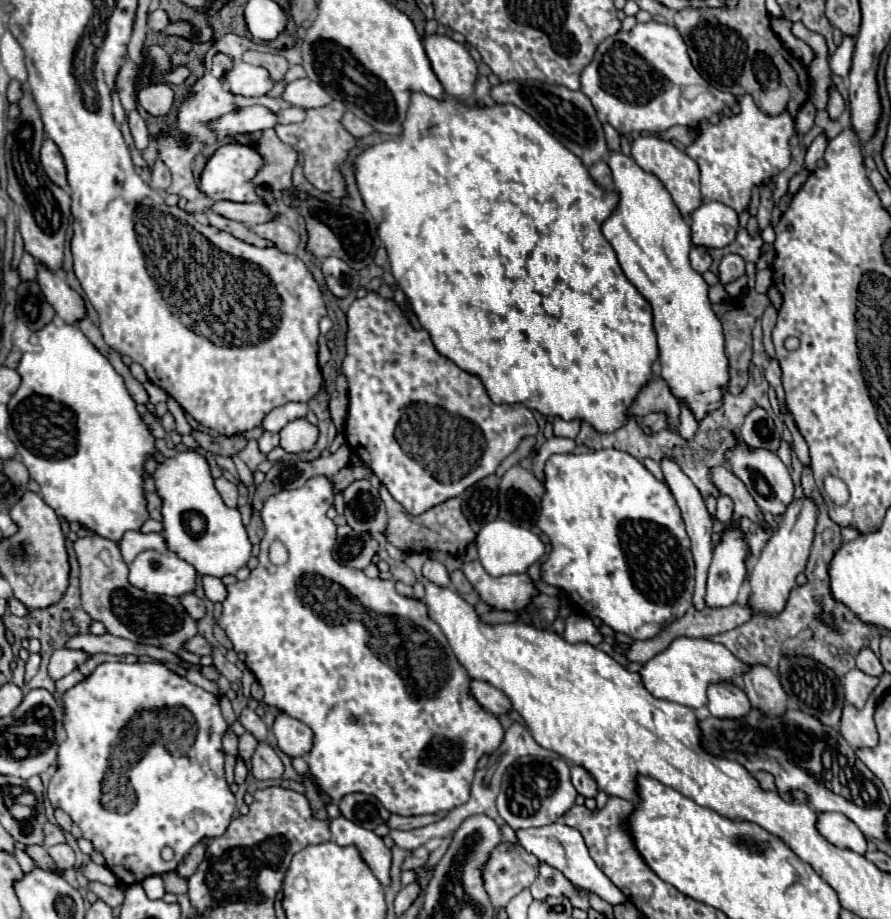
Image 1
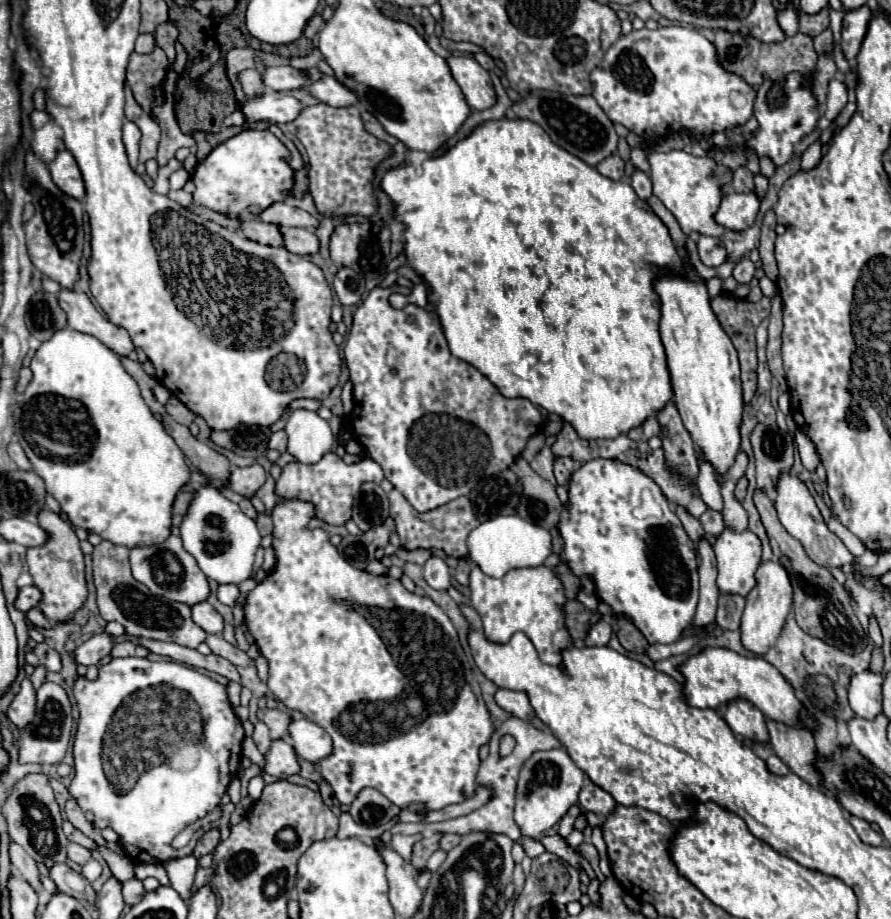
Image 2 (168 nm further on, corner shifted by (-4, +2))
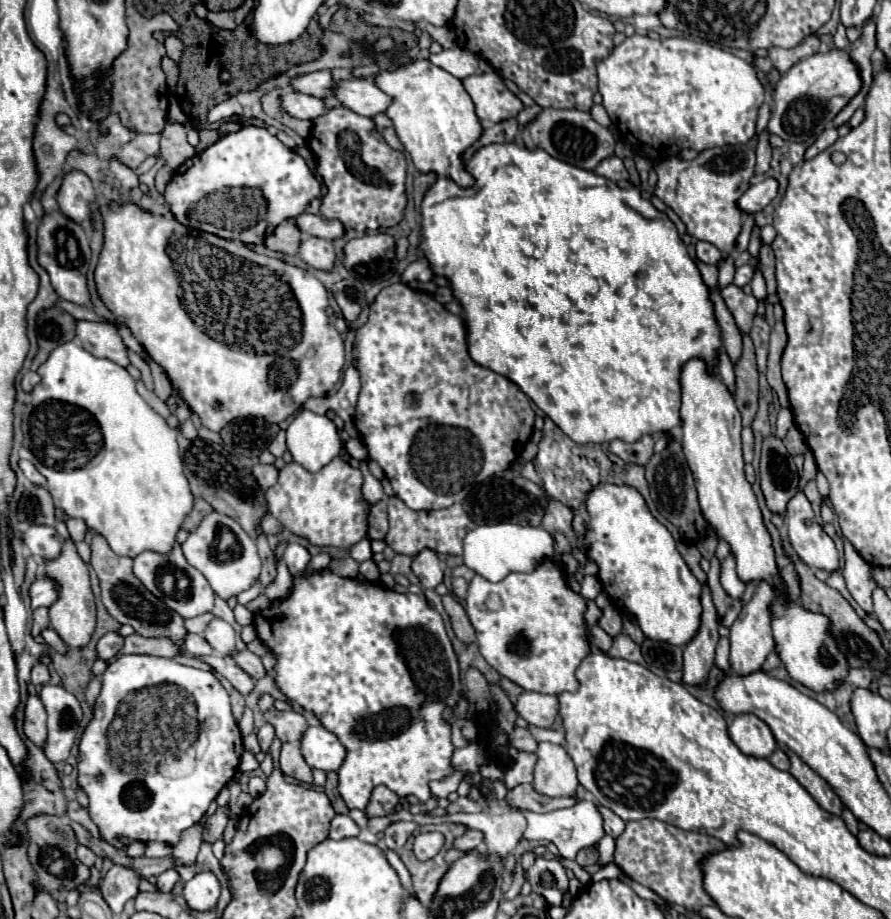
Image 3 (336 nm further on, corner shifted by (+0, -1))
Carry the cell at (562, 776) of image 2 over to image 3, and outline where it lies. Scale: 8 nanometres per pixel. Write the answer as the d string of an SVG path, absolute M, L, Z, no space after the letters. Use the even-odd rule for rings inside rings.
M539 743L537 757L539 761L535 765L533 787L549 797L575 795L579 781L573 759L565 751L565 747L553 743Z

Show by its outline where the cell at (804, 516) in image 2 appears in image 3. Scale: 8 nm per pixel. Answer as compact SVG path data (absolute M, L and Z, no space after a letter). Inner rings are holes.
M799 491L799 495L795 495L795 499L791 499L791 503L787 505L785 525L789 533L789 543L805 565L831 573L839 571L837 547L817 523L815 513L803 491Z

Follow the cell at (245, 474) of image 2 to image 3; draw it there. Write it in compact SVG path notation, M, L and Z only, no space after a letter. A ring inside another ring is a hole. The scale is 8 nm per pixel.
M257 463L257 465L253 467L253 475L257 477L257 481L259 481L259 485L261 485L263 489L269 489L269 487L273 487L273 485L277 483L279 469L277 469L275 465L263 465L263 463Z

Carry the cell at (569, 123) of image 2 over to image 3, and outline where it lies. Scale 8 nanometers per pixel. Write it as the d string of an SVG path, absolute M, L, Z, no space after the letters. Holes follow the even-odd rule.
M543 109L541 115L533 123L523 127L519 135L529 151L543 149L551 157L581 167L585 171L595 171L595 167L605 157L613 155L615 149L615 139L611 131L593 121L587 111L577 111L577 109Z

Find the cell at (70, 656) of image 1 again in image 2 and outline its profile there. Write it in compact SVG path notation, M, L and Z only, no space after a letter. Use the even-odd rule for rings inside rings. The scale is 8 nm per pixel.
M109 634L91 636L87 642L83 642L81 646L75 648L73 662L75 664L83 664L83 666L99 664L101 660L105 660L109 656L111 648L113 648L113 644L111 644L111 636Z

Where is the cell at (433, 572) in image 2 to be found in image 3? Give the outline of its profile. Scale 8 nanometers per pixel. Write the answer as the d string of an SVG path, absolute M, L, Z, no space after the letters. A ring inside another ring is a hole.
M423 549L413 557L411 571L421 581L425 589L435 589L443 581L443 569L437 559L437 553L431 549Z

